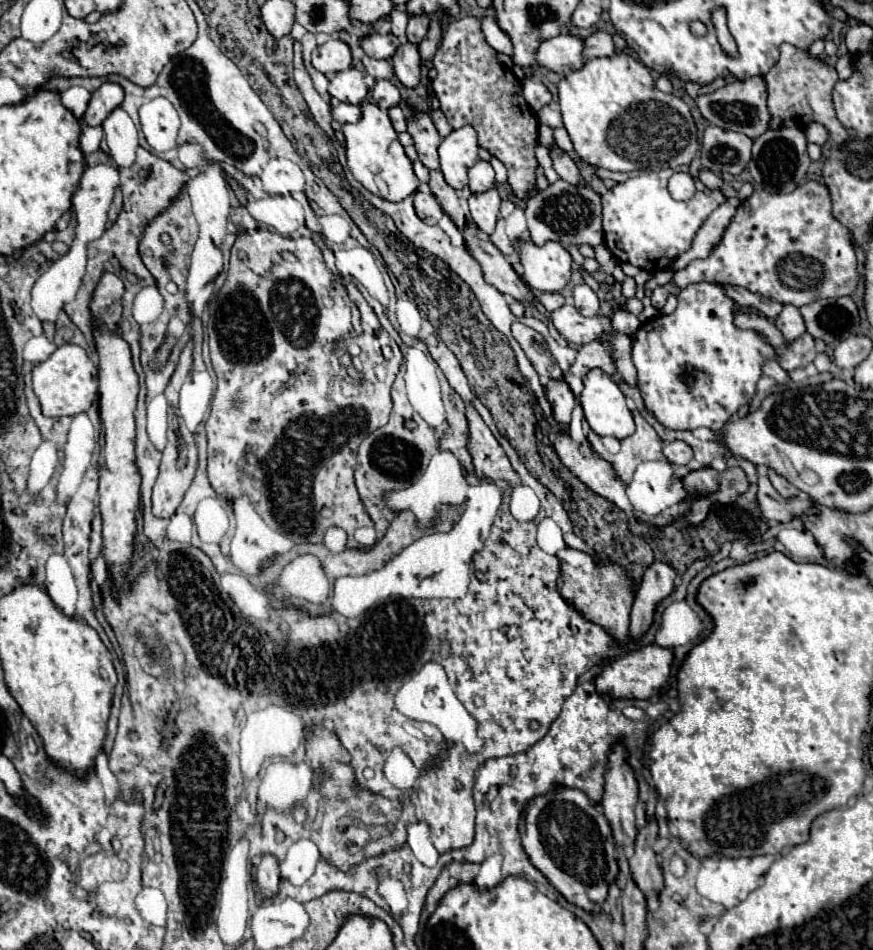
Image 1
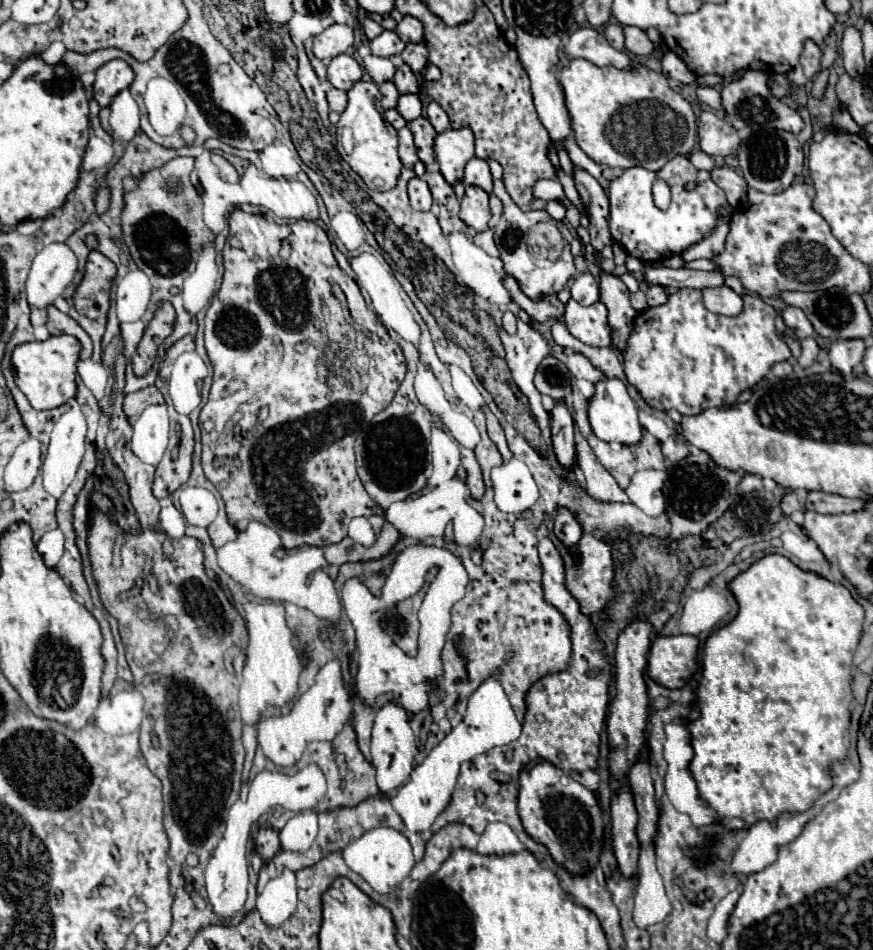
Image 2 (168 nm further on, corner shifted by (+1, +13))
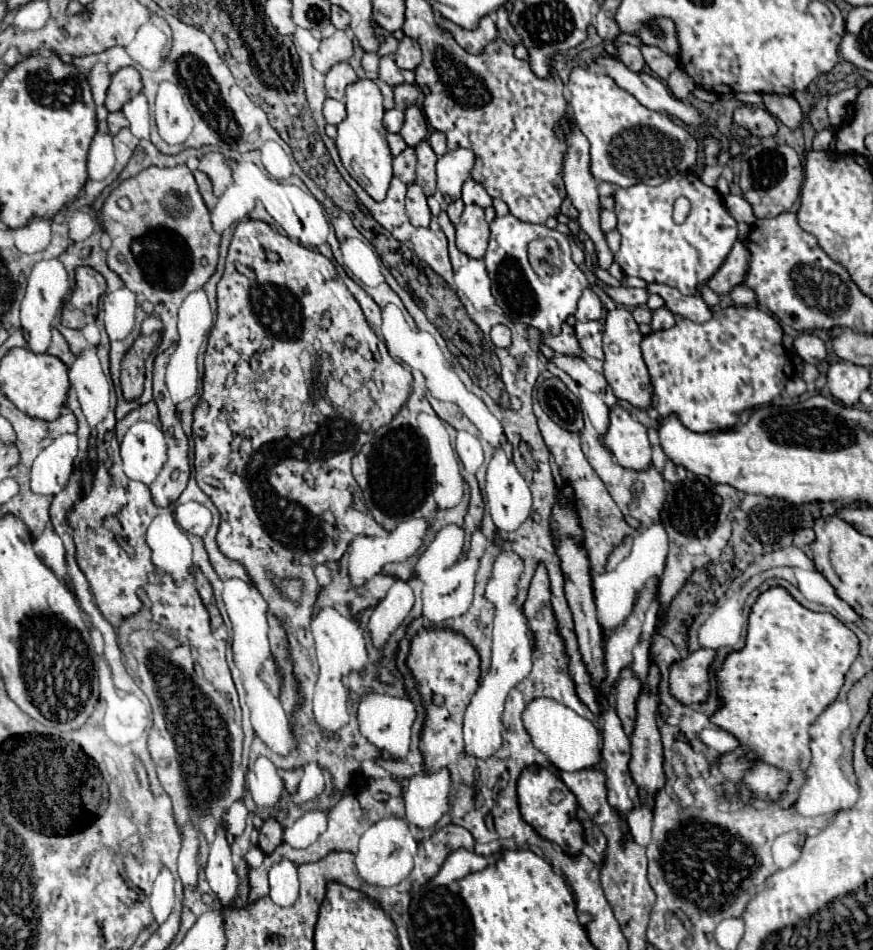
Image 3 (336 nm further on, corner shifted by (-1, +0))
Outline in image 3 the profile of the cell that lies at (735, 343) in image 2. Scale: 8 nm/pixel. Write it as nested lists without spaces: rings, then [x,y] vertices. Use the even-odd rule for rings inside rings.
[[[725,307],[725,309],[719,309],[713,313],[713,319],[707,321],[707,323],[693,323],[689,319],[679,319],[671,329],[661,329],[661,331],[651,331],[649,335],[643,337],[641,341],[641,351],[643,351],[643,359],[649,367],[649,375],[651,375],[651,385],[653,385],[653,397],[651,397],[651,405],[655,407],[655,411],[661,415],[661,417],[669,417],[669,415],[675,415],[687,429],[691,431],[697,431],[697,433],[707,433],[707,431],[721,431],[721,429],[731,429],[737,425],[739,421],[739,413],[745,411],[745,409],[751,409],[751,407],[757,407],[757,405],[763,405],[763,403],[769,403],[775,395],[779,395],[785,387],[785,381],[789,381],[791,377],[791,359],[783,347],[783,329],[779,327],[777,319],[767,311],[761,311],[759,307]]]

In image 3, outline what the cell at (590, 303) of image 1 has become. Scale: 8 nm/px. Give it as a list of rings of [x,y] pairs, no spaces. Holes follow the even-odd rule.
[[[587,287],[579,299],[575,317],[577,317],[577,321],[589,321],[589,319],[601,319],[601,315],[603,315],[601,299],[595,295],[593,289]]]

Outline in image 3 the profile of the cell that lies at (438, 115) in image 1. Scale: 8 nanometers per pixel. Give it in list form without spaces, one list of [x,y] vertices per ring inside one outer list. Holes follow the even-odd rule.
[[[433,129],[433,131],[431,131],[431,135],[429,135],[429,145],[431,145],[431,149],[433,149],[437,155],[447,153],[447,145],[445,145],[445,133],[443,133],[443,131]]]

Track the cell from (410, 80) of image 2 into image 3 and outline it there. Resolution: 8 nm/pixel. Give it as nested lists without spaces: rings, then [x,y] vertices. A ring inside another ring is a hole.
[[[409,105],[405,109],[405,123],[399,133],[403,135],[403,139],[409,147],[415,147],[417,141],[423,141],[427,137],[429,127],[427,127],[427,121],[417,105]]]

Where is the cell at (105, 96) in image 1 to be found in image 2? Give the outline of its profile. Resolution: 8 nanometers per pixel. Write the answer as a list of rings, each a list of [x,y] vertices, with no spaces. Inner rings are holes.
[[[111,60],[105,66],[97,70],[97,80],[93,84],[95,88],[95,100],[101,108],[109,106],[109,102],[125,88],[131,86],[135,80],[135,74],[131,66],[125,60]]]

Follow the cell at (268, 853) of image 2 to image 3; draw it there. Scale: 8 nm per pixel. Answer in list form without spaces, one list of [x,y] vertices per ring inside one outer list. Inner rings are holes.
[[[267,819],[261,829],[259,829],[259,847],[265,855],[273,853],[273,849],[277,849],[277,845],[281,845],[281,835],[283,829],[275,819]]]

